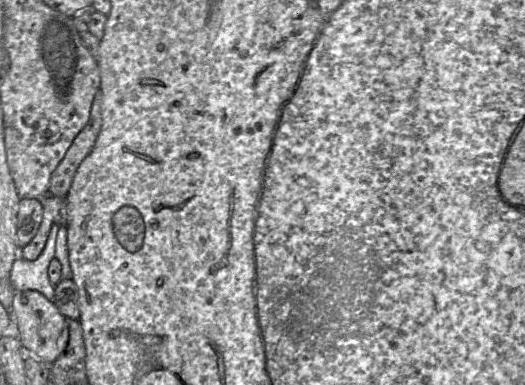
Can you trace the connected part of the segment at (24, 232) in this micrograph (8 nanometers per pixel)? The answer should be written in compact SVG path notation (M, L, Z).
M22 198L17 213L16 237L19 248L35 237L43 218L43 205L36 198Z

